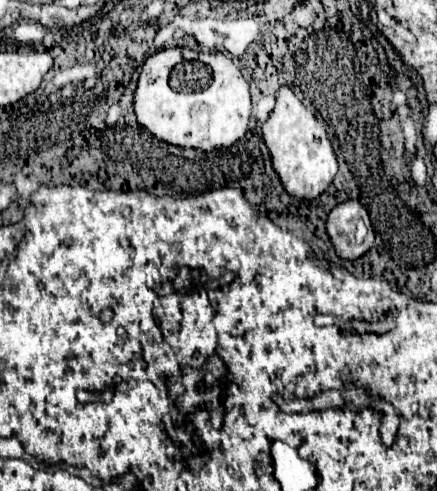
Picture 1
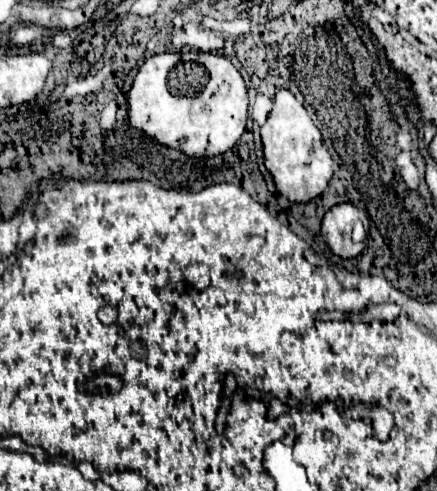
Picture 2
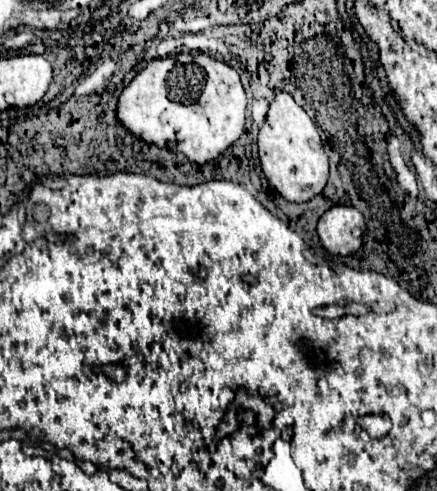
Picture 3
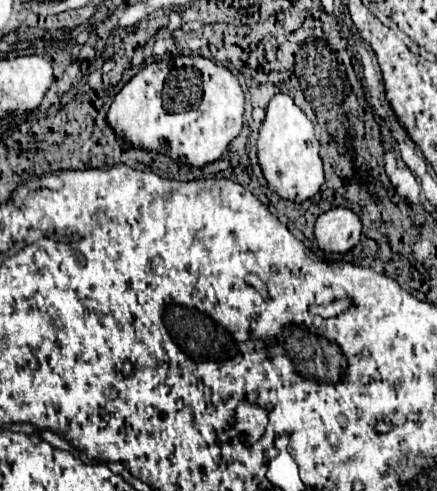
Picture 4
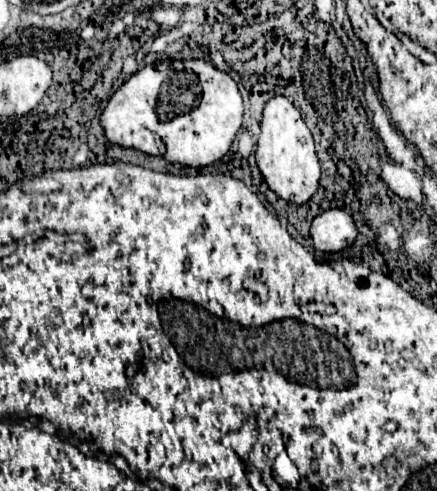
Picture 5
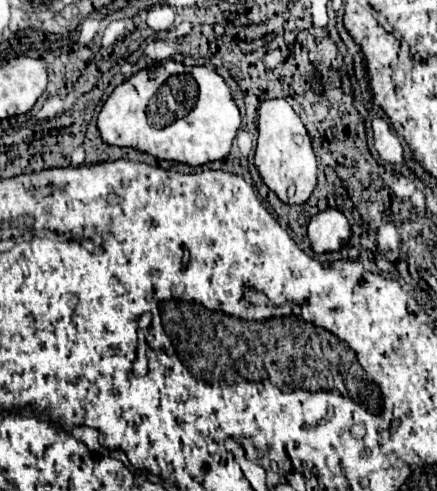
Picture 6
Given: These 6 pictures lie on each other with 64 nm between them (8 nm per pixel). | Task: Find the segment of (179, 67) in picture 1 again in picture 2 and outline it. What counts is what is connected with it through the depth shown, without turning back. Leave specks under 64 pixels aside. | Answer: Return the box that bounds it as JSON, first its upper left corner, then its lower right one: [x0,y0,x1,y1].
[128,52,248,156]

